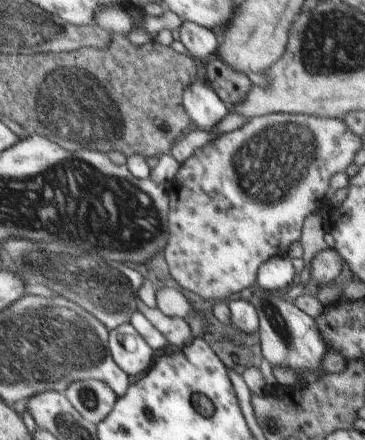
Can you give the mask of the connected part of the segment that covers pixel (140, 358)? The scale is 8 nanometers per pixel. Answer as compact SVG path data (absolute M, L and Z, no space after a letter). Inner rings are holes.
M123 323L109 333L108 347L115 363L133 377L144 375L158 356L130 323Z

